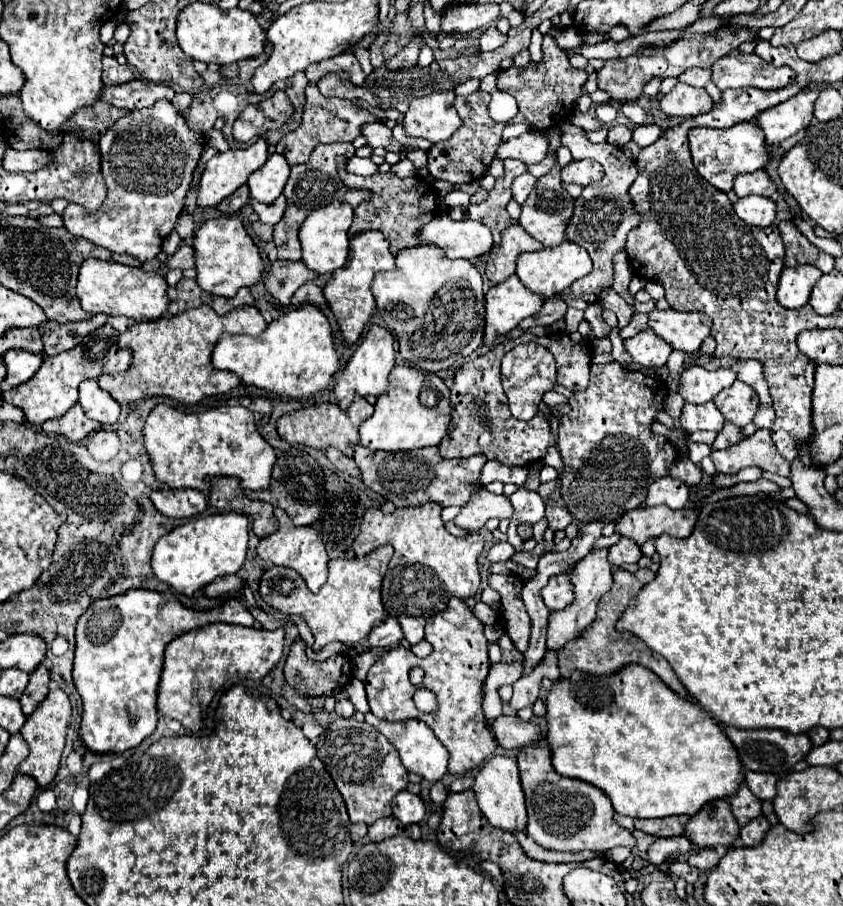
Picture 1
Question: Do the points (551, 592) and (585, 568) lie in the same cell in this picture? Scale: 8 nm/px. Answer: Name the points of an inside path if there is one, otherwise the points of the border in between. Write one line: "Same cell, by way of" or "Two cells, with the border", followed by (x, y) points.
Two cells, with the border (551, 612), (564, 610), (569, 608), (570, 605), (573, 605), (575, 599), (574, 584), (570, 581), (568, 573)

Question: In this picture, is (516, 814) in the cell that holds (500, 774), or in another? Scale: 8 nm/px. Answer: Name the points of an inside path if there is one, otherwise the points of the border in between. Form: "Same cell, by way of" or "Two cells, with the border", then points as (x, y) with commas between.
Same cell, by way of (505, 796)

